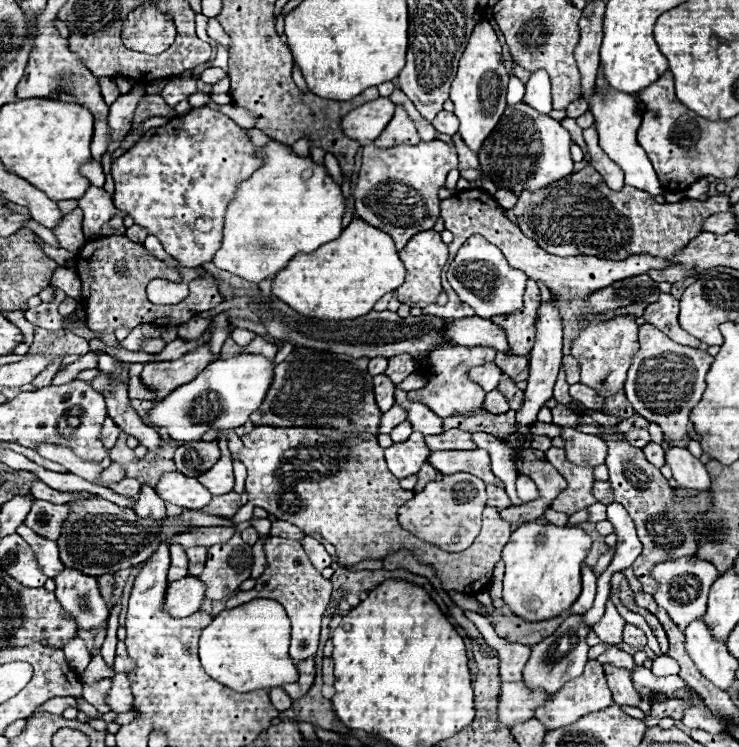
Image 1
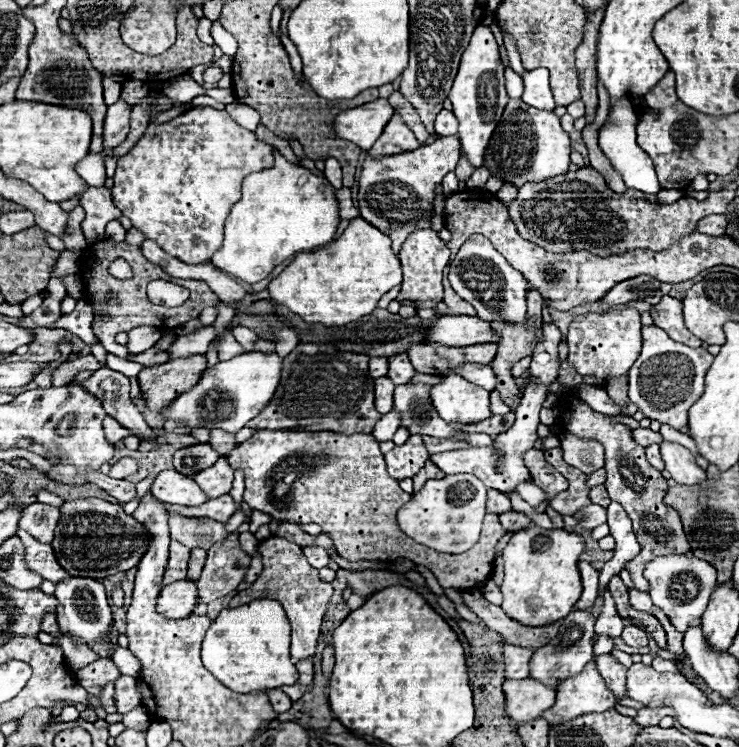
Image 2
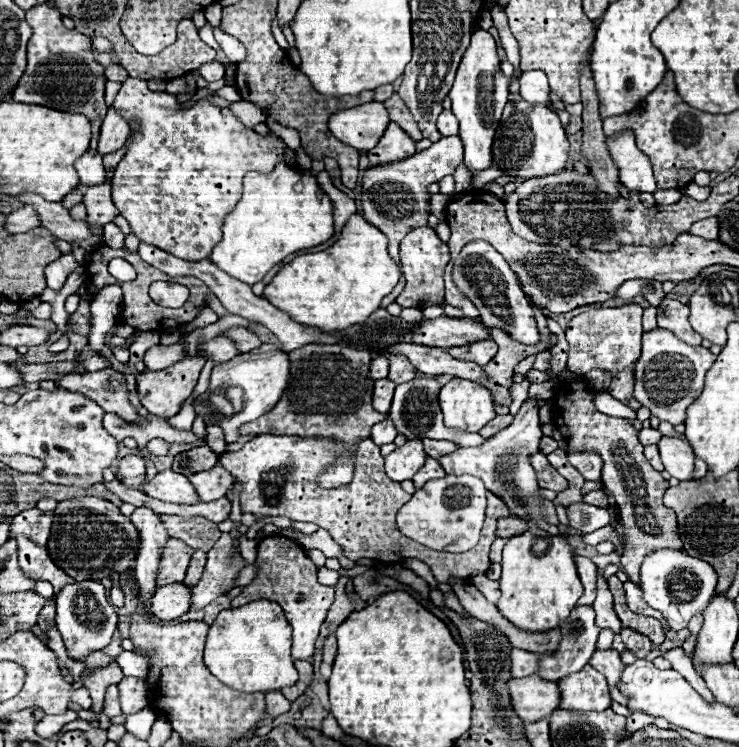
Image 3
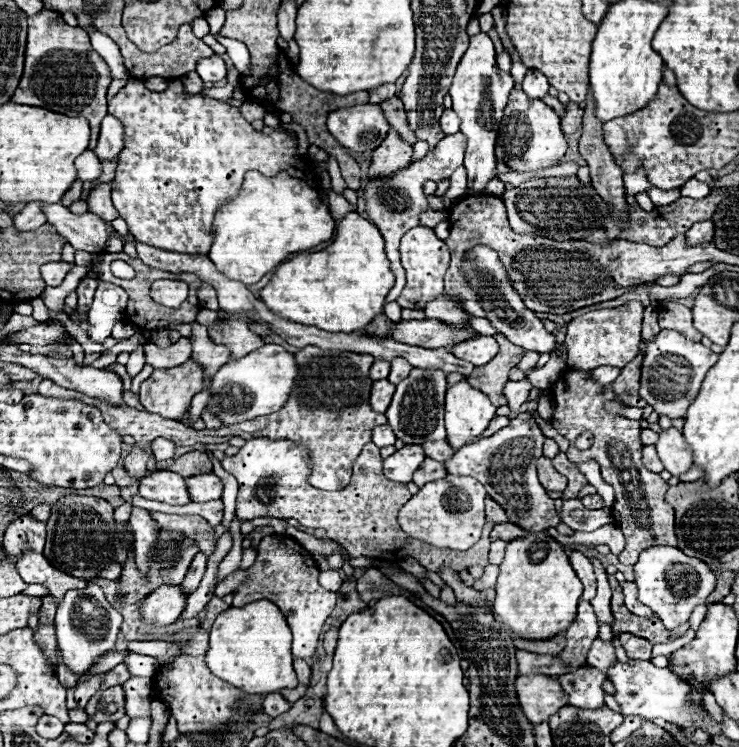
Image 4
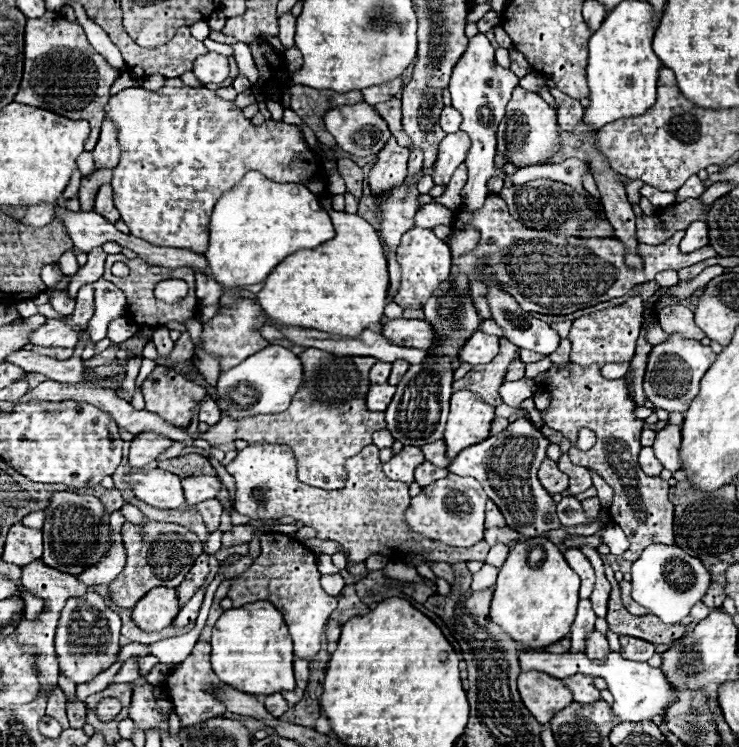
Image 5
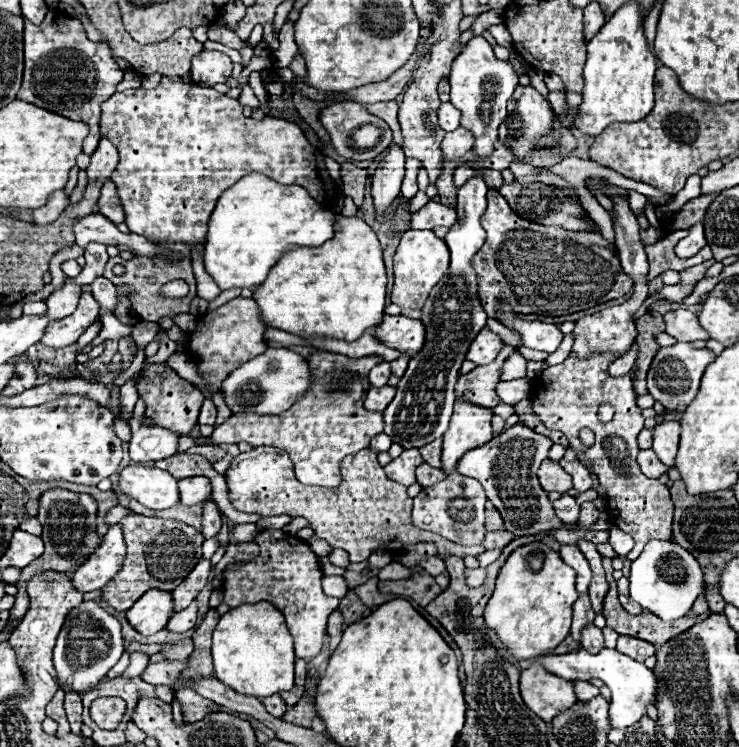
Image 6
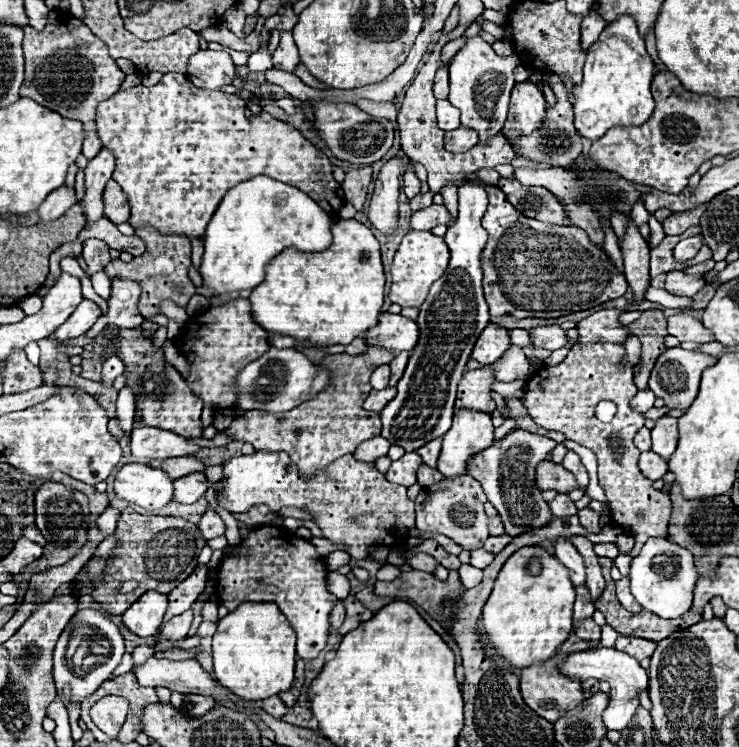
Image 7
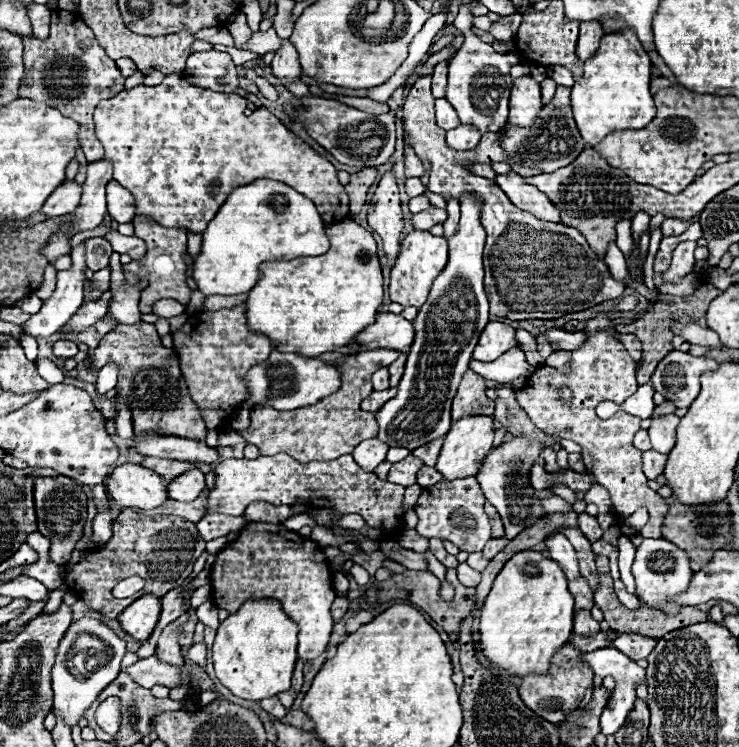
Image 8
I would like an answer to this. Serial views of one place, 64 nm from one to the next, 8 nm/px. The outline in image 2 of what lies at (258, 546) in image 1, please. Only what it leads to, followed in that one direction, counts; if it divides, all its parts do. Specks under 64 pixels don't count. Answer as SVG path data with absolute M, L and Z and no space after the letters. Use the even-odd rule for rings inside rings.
M256 552L256 554L252 556L252 564L250 564L244 580L246 580L246 582L254 582L254 580L260 576L260 572L262 572L262 558L260 558L260 554Z

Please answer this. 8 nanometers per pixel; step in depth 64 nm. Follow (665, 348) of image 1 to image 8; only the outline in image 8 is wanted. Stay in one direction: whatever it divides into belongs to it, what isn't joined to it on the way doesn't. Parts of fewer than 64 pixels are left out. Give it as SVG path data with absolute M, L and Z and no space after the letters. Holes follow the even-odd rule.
M672 350L668 352L668 356L660 360L650 380L652 388L660 392L676 408L688 408L700 392L700 376L716 368L716 360Z

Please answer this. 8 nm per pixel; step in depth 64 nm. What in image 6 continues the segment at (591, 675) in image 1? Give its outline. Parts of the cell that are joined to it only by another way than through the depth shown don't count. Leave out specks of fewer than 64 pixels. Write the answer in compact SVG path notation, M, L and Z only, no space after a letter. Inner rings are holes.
M572 680L572 684L574 684L576 698L578 698L580 702L588 702L588 700L592 700L592 698L596 698L596 696L600 694L599 688L592 686L590 682L584 682L584 680Z

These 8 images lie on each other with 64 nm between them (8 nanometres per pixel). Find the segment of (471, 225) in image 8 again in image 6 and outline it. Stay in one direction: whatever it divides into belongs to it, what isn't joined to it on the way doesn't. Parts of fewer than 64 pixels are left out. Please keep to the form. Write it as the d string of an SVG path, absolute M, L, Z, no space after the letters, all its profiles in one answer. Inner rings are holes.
M482 176L470 178L458 190L458 224L454 224L444 238L452 252L450 274L446 274L432 288L430 298L422 308L426 344L416 354L416 358L410 360L406 374L398 382L396 398L384 410L384 432L392 438L392 442L398 442L404 448L420 448L436 438L442 438L442 434L446 432L452 414L450 410L454 404L454 384L458 380L460 364L464 362L470 342L486 326L488 320L486 312L480 306L476 274L470 266L472 256L482 248L486 240L486 232L480 226L480 216L486 210L486 192L488 186Z

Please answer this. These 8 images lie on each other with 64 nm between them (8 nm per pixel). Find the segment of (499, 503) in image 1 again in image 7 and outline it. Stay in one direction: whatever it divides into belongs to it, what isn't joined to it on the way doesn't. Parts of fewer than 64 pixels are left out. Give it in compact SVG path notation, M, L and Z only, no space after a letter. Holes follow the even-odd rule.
M486 502L486 516L488 516L488 528L490 528L490 536L504 534L502 520L500 520L500 516L496 514L496 508L494 508L490 502Z

